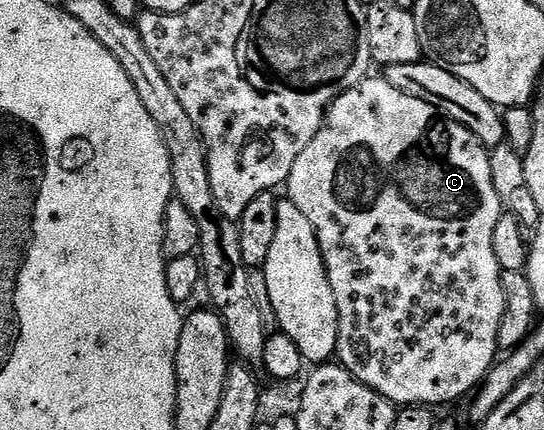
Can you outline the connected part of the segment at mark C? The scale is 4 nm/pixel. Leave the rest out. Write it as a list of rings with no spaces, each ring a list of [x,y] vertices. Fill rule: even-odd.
[[[366,77],[329,106],[319,133],[315,133],[311,145],[299,153],[299,161],[295,161],[295,169],[291,169],[287,195],[295,205],[299,205],[299,209],[303,209],[307,221],[311,221],[317,230],[321,255],[325,258],[325,268],[339,309],[336,358],[340,366],[346,367],[363,385],[375,389],[375,393],[387,397],[387,401],[398,408],[422,406],[437,409],[440,403],[453,403],[469,390],[468,395],[480,388],[499,355],[497,338],[499,321],[503,321],[505,298],[502,270],[499,261],[495,261],[495,248],[491,241],[495,238],[495,225],[503,214],[503,206],[492,180],[490,152],[466,127],[448,119],[427,105],[427,101],[411,97],[411,93],[403,93],[403,89],[395,89],[395,85],[388,83],[384,77],[373,78]]]

